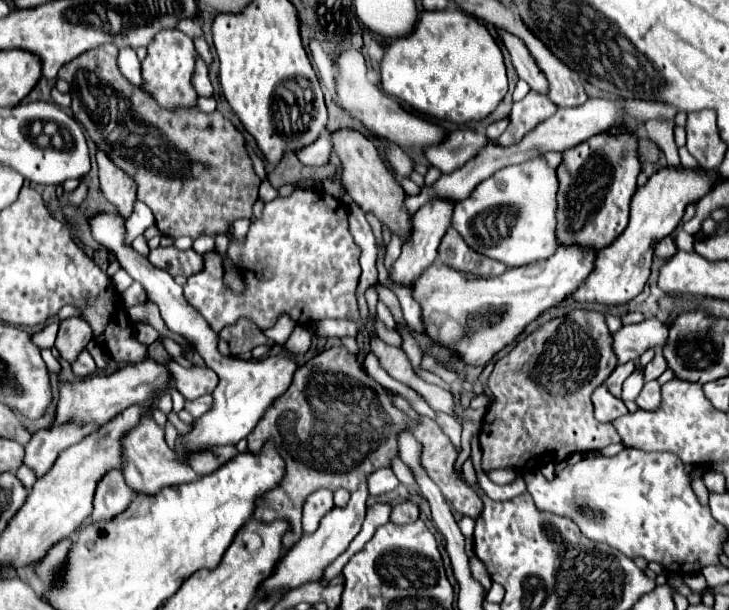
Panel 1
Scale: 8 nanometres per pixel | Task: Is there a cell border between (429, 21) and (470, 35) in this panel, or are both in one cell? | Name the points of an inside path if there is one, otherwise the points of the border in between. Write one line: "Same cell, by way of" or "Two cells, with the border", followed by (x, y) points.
Same cell, by way of (448, 36)

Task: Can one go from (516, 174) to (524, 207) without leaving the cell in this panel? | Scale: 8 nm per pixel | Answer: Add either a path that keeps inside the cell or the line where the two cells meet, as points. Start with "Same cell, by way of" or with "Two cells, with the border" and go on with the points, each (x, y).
Same cell, by way of (518, 191)

